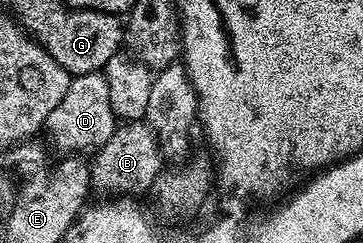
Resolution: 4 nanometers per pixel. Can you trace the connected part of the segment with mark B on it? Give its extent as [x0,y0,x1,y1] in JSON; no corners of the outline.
[90,120,164,196]

